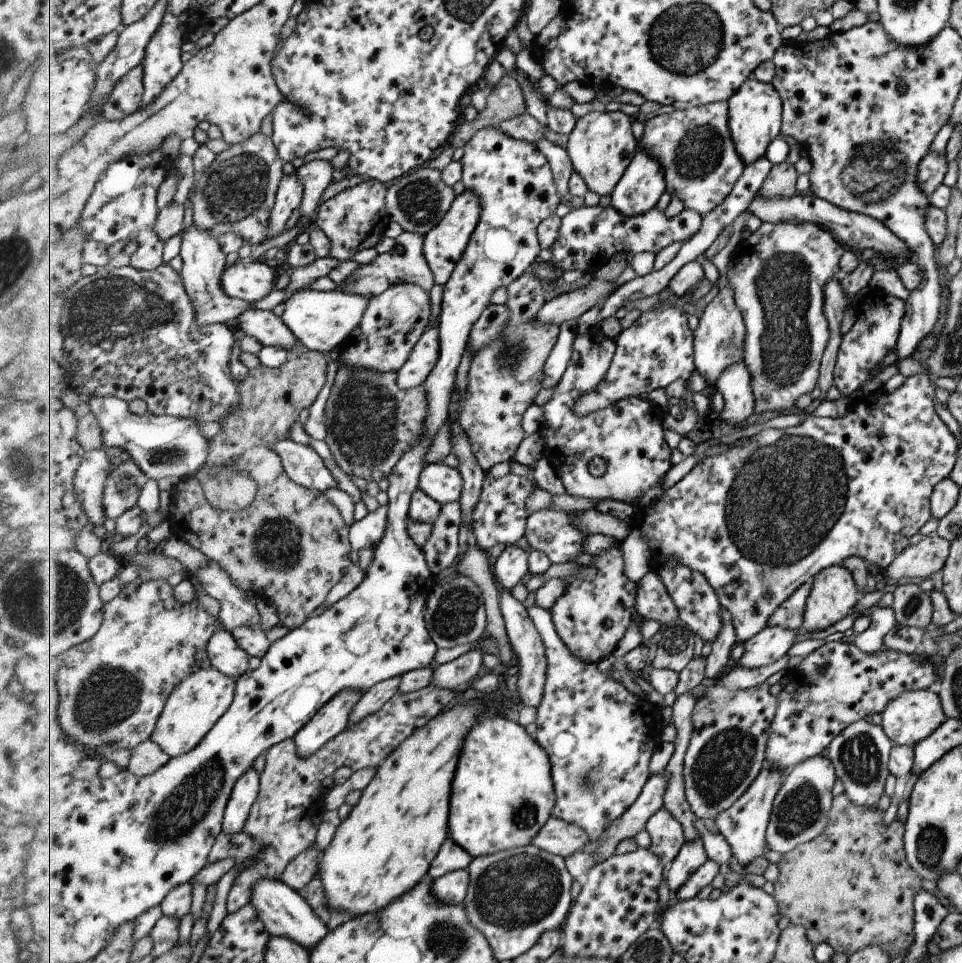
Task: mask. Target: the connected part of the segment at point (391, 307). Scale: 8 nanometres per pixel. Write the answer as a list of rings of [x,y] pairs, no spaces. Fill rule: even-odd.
[[[398,284],[379,296],[370,297],[366,315],[359,328],[336,350],[334,358],[343,360],[351,368],[395,372],[401,370],[411,358],[414,348],[426,334],[427,326],[433,326],[429,292],[415,284]]]

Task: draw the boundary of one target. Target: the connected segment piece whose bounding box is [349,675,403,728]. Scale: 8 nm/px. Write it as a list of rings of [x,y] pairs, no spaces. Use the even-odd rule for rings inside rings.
[[[402,676],[384,680],[382,683],[376,684],[373,688],[363,695],[363,700],[359,700],[358,707],[355,708],[354,715],[351,716],[350,728],[359,724],[361,720],[365,720],[367,716],[379,712],[393,696],[399,694],[399,686],[401,686]]]

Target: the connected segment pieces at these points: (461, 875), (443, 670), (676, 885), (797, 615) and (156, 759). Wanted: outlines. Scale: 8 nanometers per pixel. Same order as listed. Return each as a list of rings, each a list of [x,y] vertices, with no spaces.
[[[468,869],[455,870],[435,880],[434,894],[441,904],[461,904],[469,894],[471,884]]]
[[[477,648],[467,652],[453,662],[438,665],[433,674],[433,686],[443,690],[462,691],[471,686],[484,672],[484,652]]]
[[[697,836],[695,842],[685,842],[677,858],[666,869],[666,882],[673,896],[685,886],[685,882],[695,874],[703,864],[709,860],[709,854],[705,850],[705,844],[701,836]]]
[[[807,581],[798,588],[777,611],[771,616],[768,627],[781,626],[791,630],[801,630],[806,623],[806,602],[811,583]]]
[[[149,739],[132,750],[127,770],[135,776],[147,776],[157,772],[170,762],[172,757],[155,741]]]

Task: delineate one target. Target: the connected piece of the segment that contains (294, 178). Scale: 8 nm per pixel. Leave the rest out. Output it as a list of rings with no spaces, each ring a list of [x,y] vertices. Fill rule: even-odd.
[[[297,172],[282,178],[274,211],[271,220],[269,220],[267,239],[279,236],[287,228],[287,222],[289,222],[291,214],[302,205],[304,194],[303,182],[299,180]]]

